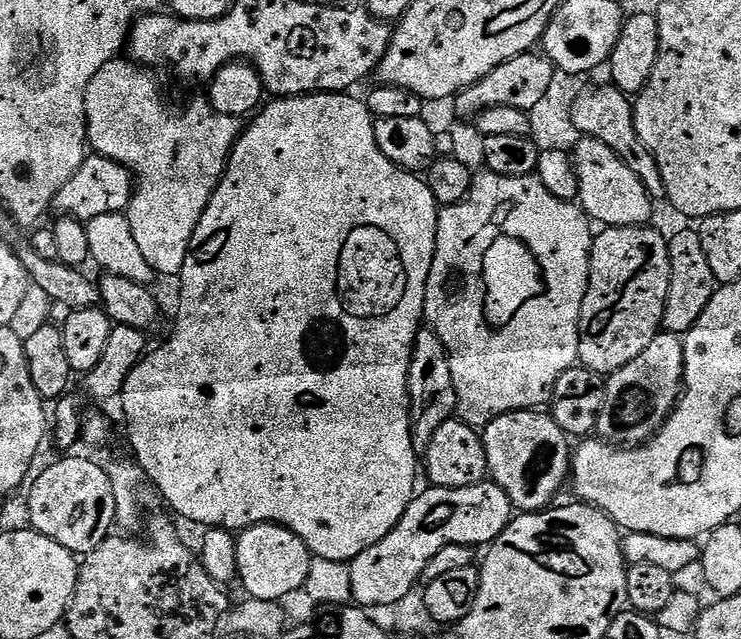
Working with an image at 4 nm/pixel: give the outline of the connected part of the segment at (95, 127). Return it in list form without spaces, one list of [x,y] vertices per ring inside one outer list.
[[[117,58],[106,62],[106,66],[90,78],[84,99],[88,144],[93,153],[116,160],[135,177],[132,200],[126,211],[134,242],[138,242],[138,250],[142,250],[142,258],[146,258],[153,273],[160,275],[161,272],[164,276],[176,278],[186,262],[194,230],[224,177],[224,165],[240,137],[242,124],[237,117],[215,112],[204,98],[190,101],[185,108],[171,108],[148,72],[151,71],[131,59]]]

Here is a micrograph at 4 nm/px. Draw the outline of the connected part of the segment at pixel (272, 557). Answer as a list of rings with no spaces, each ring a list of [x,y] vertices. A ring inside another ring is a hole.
[[[255,524],[252,528],[245,528],[236,536],[236,549],[238,550],[238,570],[236,575],[239,583],[244,583],[244,588],[249,597],[254,600],[274,600],[282,602],[286,594],[301,591],[306,582],[306,574],[310,574],[310,562],[314,558],[308,551],[306,542],[298,538],[289,528],[281,524]]]

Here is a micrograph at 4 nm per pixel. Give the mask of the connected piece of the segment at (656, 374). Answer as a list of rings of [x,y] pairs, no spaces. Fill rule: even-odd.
[[[662,330],[634,362],[607,377],[606,402],[595,435],[617,446],[639,446],[651,440],[676,409],[683,382],[684,341],[677,333]]]

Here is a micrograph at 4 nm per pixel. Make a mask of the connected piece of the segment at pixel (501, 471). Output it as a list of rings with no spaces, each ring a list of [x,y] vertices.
[[[525,410],[493,416],[483,425],[482,435],[488,476],[492,483],[506,490],[513,509],[521,513],[547,509],[555,501],[552,499],[559,494],[560,487],[569,483],[572,466],[570,440],[547,411]]]

